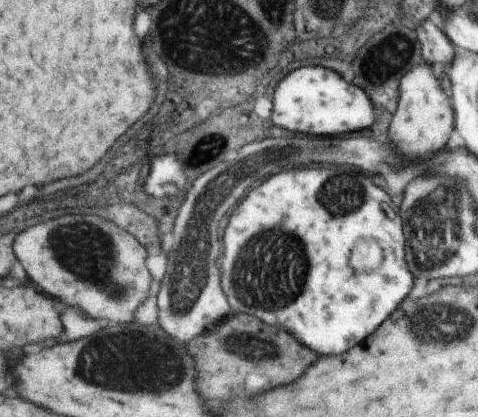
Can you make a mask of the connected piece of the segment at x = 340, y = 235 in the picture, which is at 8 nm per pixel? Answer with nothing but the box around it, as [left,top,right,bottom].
[220,166,414,356]

